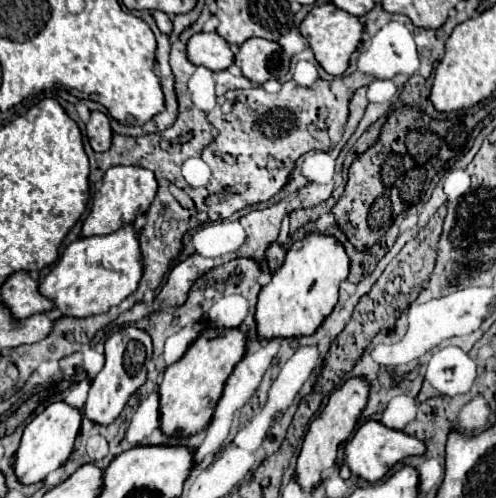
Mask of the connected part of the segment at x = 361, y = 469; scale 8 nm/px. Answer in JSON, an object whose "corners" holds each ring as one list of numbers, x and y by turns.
{"corners":[[367,420,363,426,359,426,355,436,347,442,347,446,345,446,345,464,359,478,363,478,367,482,379,482,397,462,401,462,409,456,421,456,421,454,425,454,425,450,427,448,419,438,415,438,407,432,387,428,377,420]]}

